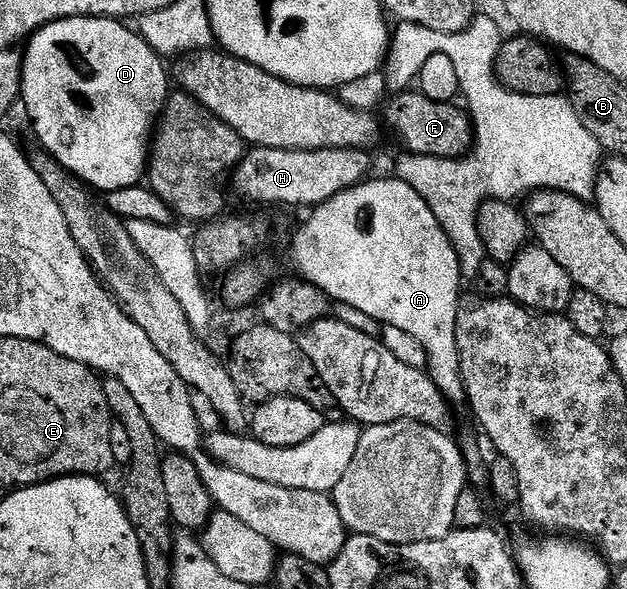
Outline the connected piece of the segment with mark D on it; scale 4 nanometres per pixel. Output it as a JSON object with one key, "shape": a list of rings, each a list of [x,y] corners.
{"shape":[[[101,17],[57,19],[29,36],[26,55],[24,51],[20,59],[20,103],[26,106],[26,115],[42,142],[41,150],[98,193],[137,187],[143,182],[151,135],[171,90],[163,56],[152,50],[137,30],[129,31],[126,26],[117,19]]]}

